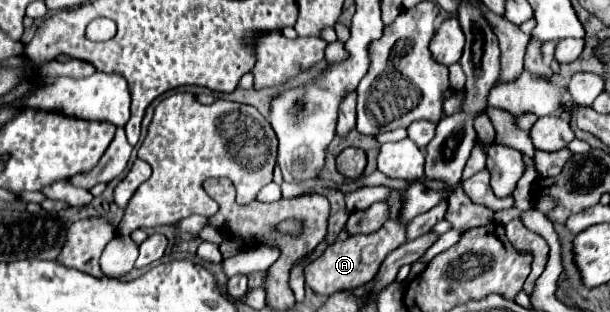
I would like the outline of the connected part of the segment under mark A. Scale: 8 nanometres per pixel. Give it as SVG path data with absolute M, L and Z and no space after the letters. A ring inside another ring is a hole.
M394 218L394 220L388 220L374 234L356 234L346 240L338 240L338 242L330 244L316 262L306 266L306 270L304 270L306 284L324 296L330 296L338 290L350 290L350 288L360 288L360 286L368 284L368 280L372 280L378 266L386 258L386 254L406 242L404 226L406 224L400 218Z

